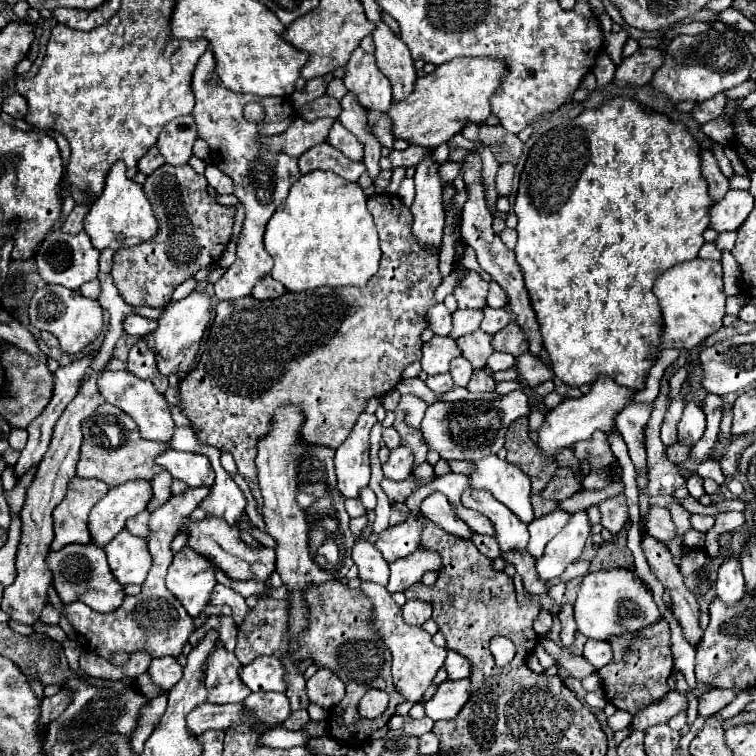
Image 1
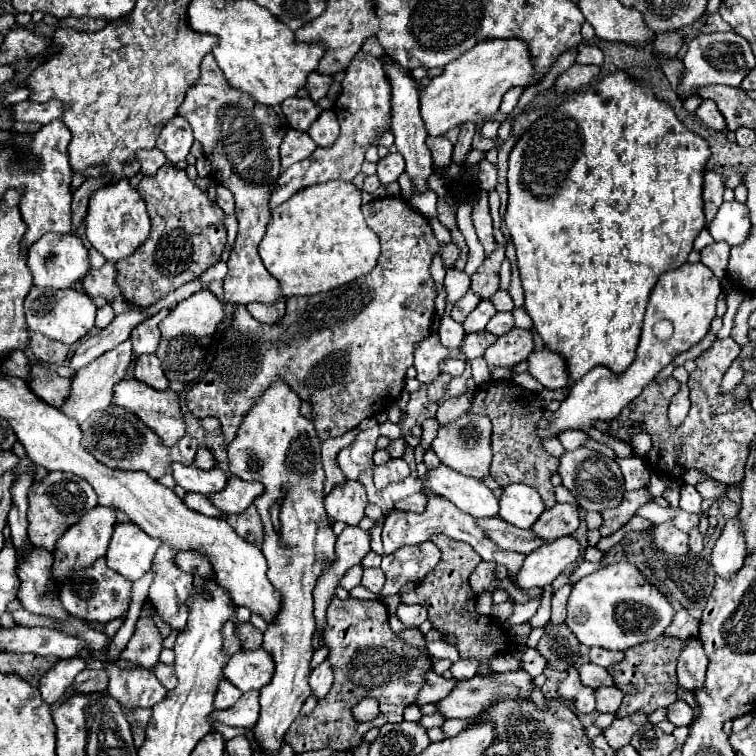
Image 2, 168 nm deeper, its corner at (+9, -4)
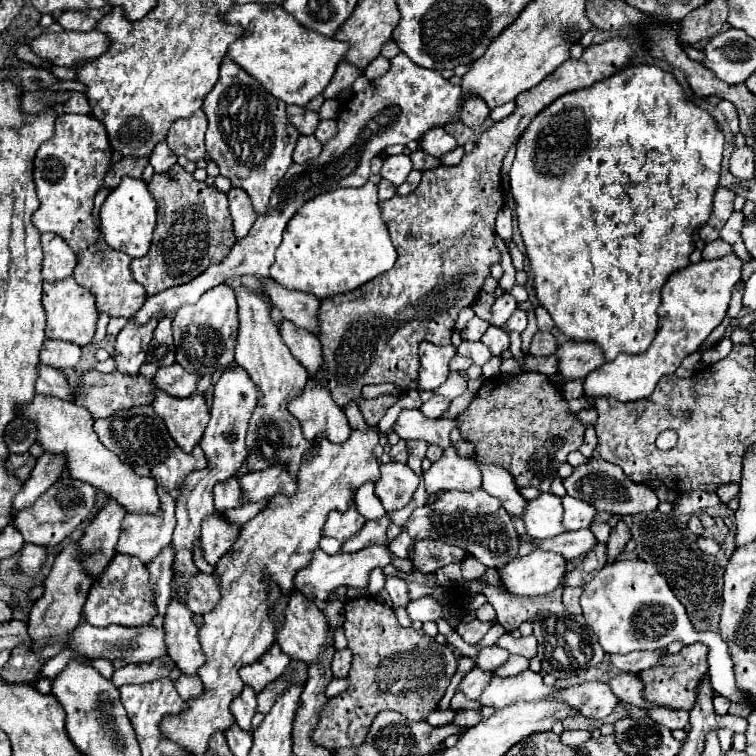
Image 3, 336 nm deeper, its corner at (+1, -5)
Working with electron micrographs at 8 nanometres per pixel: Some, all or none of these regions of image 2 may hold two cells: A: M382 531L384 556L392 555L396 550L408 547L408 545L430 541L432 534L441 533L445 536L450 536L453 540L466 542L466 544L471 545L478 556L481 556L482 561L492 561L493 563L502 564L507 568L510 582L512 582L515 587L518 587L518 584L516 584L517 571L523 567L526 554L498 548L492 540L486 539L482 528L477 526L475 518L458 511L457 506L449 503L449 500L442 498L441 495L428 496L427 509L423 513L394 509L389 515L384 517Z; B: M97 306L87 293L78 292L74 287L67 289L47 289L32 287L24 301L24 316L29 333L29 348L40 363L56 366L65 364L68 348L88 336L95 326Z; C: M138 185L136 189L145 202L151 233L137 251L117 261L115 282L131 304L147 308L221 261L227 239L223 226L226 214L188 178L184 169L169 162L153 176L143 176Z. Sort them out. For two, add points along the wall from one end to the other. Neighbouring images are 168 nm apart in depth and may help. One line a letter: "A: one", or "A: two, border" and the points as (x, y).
A: one
B: two, border (29, 334), (31, 332), (40, 332), (51, 339), (64, 343), (68, 347)
C: one

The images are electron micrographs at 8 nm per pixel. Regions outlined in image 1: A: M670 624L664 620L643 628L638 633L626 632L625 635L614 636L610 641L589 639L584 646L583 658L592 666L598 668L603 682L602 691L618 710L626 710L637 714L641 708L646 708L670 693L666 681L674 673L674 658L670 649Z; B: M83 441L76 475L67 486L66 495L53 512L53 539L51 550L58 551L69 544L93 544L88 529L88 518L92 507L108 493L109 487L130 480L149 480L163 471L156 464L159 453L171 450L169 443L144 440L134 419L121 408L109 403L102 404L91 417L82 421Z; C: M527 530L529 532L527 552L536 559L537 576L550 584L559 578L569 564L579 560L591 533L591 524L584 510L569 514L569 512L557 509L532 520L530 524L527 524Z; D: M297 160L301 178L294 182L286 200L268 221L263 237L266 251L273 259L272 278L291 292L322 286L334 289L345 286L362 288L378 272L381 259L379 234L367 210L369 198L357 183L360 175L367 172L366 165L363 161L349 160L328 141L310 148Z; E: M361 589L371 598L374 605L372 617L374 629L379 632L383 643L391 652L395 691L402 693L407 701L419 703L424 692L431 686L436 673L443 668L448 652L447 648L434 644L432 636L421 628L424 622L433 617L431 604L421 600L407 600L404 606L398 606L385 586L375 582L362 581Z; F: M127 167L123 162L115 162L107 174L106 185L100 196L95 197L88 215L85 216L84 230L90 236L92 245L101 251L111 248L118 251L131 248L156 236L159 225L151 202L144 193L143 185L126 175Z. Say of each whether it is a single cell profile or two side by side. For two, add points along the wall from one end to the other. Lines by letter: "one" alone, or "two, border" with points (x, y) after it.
A: two, border (609, 641), (609, 646), (612, 649), (611, 659), (598, 669)
B: two, border (77, 476), (101, 479), (109, 486)
C: two, border (571, 514), (567, 522), (546, 544), (537, 559)
D: two, border (301, 175), (314, 169), (330, 170), (349, 181), (356, 182)
E: two, border (402, 607), (402, 618), (408, 624), (420, 627)
F: one

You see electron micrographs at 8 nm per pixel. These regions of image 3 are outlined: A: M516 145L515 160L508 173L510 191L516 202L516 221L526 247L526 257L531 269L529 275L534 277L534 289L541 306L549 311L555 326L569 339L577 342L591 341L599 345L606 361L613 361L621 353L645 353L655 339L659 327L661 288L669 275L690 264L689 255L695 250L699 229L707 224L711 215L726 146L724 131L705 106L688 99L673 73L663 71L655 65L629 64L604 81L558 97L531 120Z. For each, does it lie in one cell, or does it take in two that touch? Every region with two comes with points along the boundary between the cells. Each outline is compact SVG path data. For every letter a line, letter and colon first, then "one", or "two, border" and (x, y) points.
A: one

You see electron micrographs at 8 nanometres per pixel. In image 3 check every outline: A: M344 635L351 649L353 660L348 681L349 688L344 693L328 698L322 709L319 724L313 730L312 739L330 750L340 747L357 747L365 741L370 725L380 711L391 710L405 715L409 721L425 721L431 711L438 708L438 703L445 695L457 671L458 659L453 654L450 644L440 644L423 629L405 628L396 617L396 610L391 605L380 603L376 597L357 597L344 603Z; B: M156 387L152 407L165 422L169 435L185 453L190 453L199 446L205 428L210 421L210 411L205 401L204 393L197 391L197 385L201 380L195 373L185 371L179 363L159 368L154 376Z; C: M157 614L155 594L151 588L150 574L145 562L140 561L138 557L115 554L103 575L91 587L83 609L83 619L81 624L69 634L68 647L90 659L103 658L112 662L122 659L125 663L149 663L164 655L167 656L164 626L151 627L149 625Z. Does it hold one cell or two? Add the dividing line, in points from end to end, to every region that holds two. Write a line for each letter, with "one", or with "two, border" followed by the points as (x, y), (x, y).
A: one
B: two, border (156, 389), (164, 390), (178, 397), (197, 392)
C: two, border (82, 619), (90, 624), (101, 627), (108, 624), (121, 624), (129, 627), (148, 625)

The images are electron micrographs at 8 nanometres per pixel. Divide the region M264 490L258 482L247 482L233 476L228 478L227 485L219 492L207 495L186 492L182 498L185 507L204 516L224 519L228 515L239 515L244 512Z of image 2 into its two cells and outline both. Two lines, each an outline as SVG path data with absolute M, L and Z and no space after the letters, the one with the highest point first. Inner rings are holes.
M233 476L228 478L227 485L219 492L212 492L206 495L210 504L214 508L226 512L228 515L239 515L244 512L248 506L253 505L253 502L259 494L264 490L262 484L258 482L247 482Z
M186 492L185 496L182 498L182 502L185 503L185 507L199 512L204 516L220 519L224 519L228 516L228 513L221 512L221 510L214 508L213 504L210 504L209 499L206 498L206 495L203 494Z

